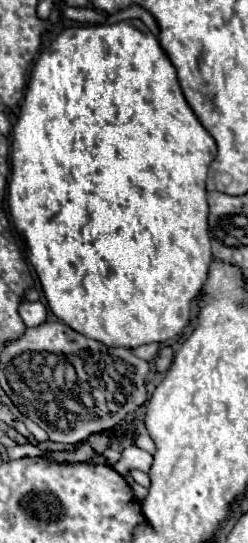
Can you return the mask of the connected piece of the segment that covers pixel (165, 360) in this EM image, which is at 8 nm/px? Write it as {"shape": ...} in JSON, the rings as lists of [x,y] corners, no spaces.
{"shape":[[[164,346],[164,348],[158,352],[158,356],[156,356],[156,370],[158,370],[158,372],[166,372],[166,370],[170,368],[170,364],[172,364],[172,358],[174,358],[172,348],[170,348],[170,346]]]}

